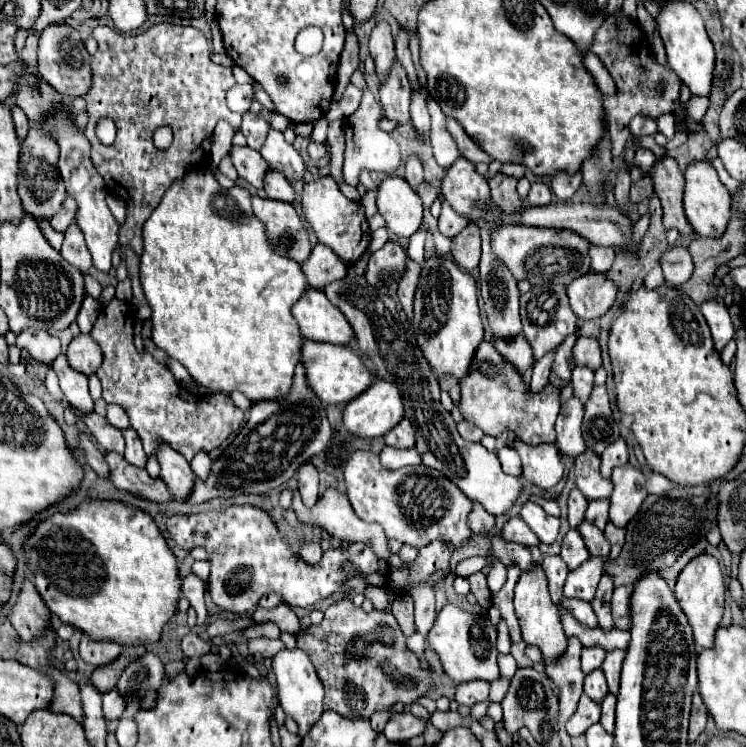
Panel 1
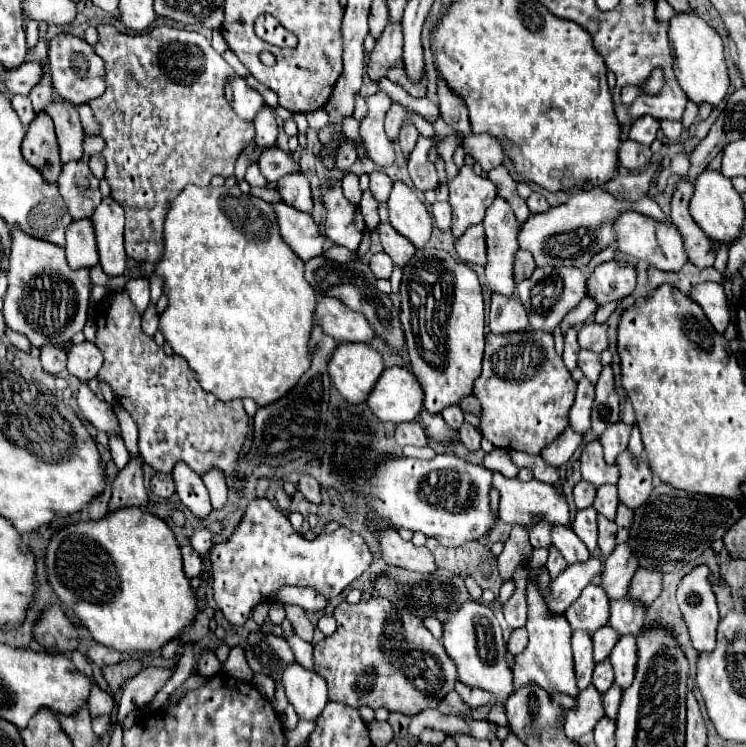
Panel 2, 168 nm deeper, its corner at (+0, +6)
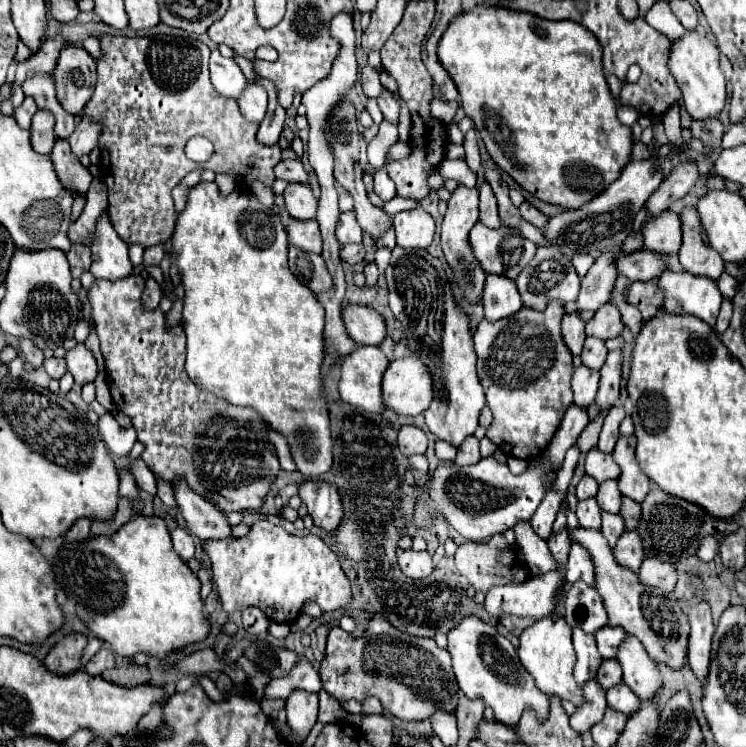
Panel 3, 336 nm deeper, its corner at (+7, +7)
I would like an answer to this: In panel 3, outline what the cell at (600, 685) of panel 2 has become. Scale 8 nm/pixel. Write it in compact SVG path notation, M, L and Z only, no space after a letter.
M609 658L609 660L603 660L599 672L597 672L597 682L609 690L613 686L617 686L621 682L621 666L617 664L615 658Z

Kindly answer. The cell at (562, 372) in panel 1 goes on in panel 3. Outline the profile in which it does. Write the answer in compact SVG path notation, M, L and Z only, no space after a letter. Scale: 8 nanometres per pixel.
M565 314L563 316L563 340L569 346L571 354L581 354L583 342L585 342L585 322L579 318L579 314Z

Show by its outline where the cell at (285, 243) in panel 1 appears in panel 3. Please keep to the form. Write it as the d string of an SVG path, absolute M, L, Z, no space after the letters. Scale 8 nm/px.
M291 220L289 228L289 242L299 246L305 252L313 252L313 254L321 254L321 234L317 228L315 220L307 220L307 222L299 222L299 220Z

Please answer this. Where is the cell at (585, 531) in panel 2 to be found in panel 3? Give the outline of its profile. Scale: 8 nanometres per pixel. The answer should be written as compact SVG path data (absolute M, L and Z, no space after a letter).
M595 498L581 500L577 506L577 518L579 518L581 528L599 530L601 528L601 508L599 508L597 500Z

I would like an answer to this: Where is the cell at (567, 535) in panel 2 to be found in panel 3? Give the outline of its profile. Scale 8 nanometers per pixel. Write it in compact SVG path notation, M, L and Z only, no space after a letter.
M577 542L571 544L569 560L567 560L567 566L565 566L565 580L567 580L567 584L575 584L575 582L583 580L585 584L595 586L593 560L589 558L587 550Z

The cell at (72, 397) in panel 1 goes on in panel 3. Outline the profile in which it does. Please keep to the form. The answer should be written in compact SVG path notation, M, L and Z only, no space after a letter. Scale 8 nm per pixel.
M111 414L99 418L99 432L107 444L107 448L115 456L129 456L133 444L137 442L137 432L133 428L121 428Z

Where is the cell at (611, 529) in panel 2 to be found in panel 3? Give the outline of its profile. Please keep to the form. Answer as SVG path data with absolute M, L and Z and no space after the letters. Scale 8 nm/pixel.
M603 512L603 528L601 528L601 534L607 538L609 546L615 548L619 536L625 532L625 522L619 514L609 514L609 512Z

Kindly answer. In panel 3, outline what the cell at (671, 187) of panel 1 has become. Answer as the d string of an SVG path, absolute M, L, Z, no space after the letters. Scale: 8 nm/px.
M687 206L681 212L683 222L683 246L679 250L679 262L683 270L695 274L695 276L709 276L717 280L725 272L725 262L713 248L707 248L703 242L703 230L697 216L697 210L693 206Z

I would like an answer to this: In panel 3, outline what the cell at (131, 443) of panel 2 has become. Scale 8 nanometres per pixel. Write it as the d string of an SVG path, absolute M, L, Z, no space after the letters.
M137 458L131 466L133 466L133 476L135 476L135 480L137 480L137 486L155 496L155 494L157 494L157 484L155 484L155 478L151 476L149 468L145 468L145 462L141 462L141 460Z

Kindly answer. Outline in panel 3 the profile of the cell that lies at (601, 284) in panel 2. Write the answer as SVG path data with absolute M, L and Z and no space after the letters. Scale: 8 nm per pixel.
M647 248L627 254L627 256L619 256L615 264L617 264L619 274L625 274L631 282L653 280L653 278L659 278L667 270L663 256L657 256L655 252L649 252Z

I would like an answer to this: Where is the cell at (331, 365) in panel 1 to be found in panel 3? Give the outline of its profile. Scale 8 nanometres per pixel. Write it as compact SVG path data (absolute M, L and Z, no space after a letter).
M359 346L343 358L339 382L341 398L365 412L381 414L385 410L381 380L387 366L389 358L377 346Z

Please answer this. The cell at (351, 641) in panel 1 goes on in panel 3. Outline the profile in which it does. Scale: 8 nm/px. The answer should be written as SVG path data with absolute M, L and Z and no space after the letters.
M373 616L373 620L367 624L363 636L357 638L357 640L353 640L341 628L333 628L329 632L329 638L327 638L325 660L321 662L319 674L321 674L321 680L323 680L323 688L335 700L355 698L355 700L361 702L367 696L377 696L381 700L383 708L399 720L419 722L419 720L427 720L437 710L445 710L445 712L451 712L451 714L455 714L455 710L457 710L459 688L457 688L457 680L453 676L449 652L439 648L433 638L417 638L417 636L409 636L409 634L393 628L381 616Z

